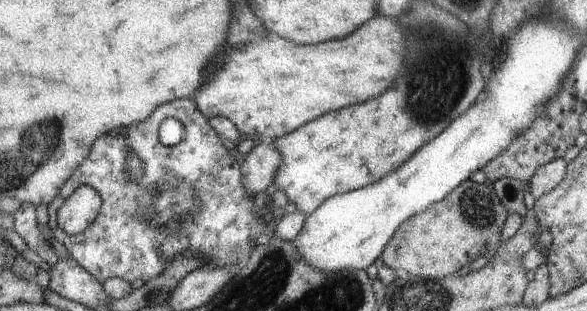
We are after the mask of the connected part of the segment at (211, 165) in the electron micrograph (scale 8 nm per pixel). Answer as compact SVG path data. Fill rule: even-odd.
M175 99L173 102L163 103L160 107L157 107L157 110L154 111L144 123L134 123L133 126L128 128L128 131L126 137L118 133L115 137L114 135L104 135L104 137L98 139L94 144L93 154L90 155L90 159L86 159L86 163L82 163L82 167L78 167L78 171L74 173L74 177L66 183L66 187L62 187L62 193L58 195L58 199L49 205L51 227L55 232L56 238L65 244L69 253L88 269L92 275L97 276L97 278L104 283L106 283L108 279L114 278L122 278L128 281L128 283L131 283L138 278L147 282L154 276L160 275L160 273L170 265L170 261L184 251L194 251L194 253L198 251L198 257L204 261L204 264L214 265L214 267L220 267L220 265L230 267L230 265L236 265L238 263L238 257L240 257L240 255L246 255L246 253L250 253L253 250L258 236L262 235L263 232L271 230L271 225L266 225L264 219L261 217L261 214L264 214L265 211L258 211L258 209L256 209L256 205L254 205L254 196L248 191L248 189L246 189L244 171L240 171L240 161L232 157L232 153L226 149L227 145L224 145L224 141L220 139L221 135L217 134L217 131L213 128L213 124L210 123L209 118L198 109L198 105L194 103L194 101L189 99ZM164 119L176 119L176 121L180 121L180 123L184 125L184 139L182 139L178 145L168 147L160 141L158 128ZM130 151L136 153L136 155L140 157L140 161L142 161L144 175L142 175L138 181L132 181L130 175L128 175L128 171L126 171L126 155L128 155ZM82 186L92 186L98 189L104 197L104 207L102 208L100 217L92 223L86 231L72 235L60 225L59 213L66 201L68 201L68 199L78 191L78 188Z

